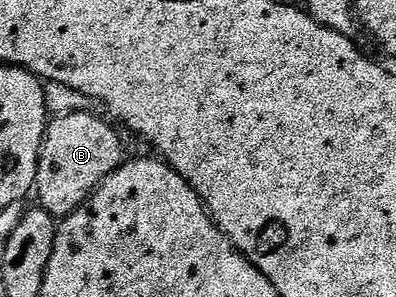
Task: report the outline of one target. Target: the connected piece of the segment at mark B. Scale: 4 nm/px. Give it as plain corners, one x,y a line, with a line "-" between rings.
92,112
69,113
65,117
53,117
48,122
41,143
41,154
37,160
37,183
35,186
36,204
45,209
54,219
69,217
87,200
111,174
122,164
121,137
112,129
108,120
92,117

